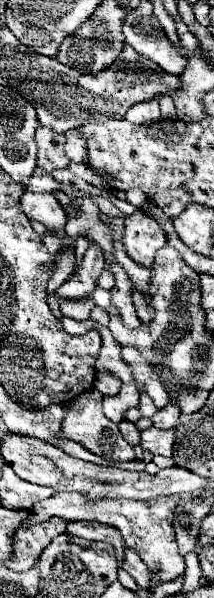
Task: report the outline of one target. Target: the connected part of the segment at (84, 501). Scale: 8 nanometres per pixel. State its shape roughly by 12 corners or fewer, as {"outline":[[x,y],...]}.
{"outline":[[55,493],[25,525],[51,517],[121,531],[159,579],[181,577],[171,497]]}

